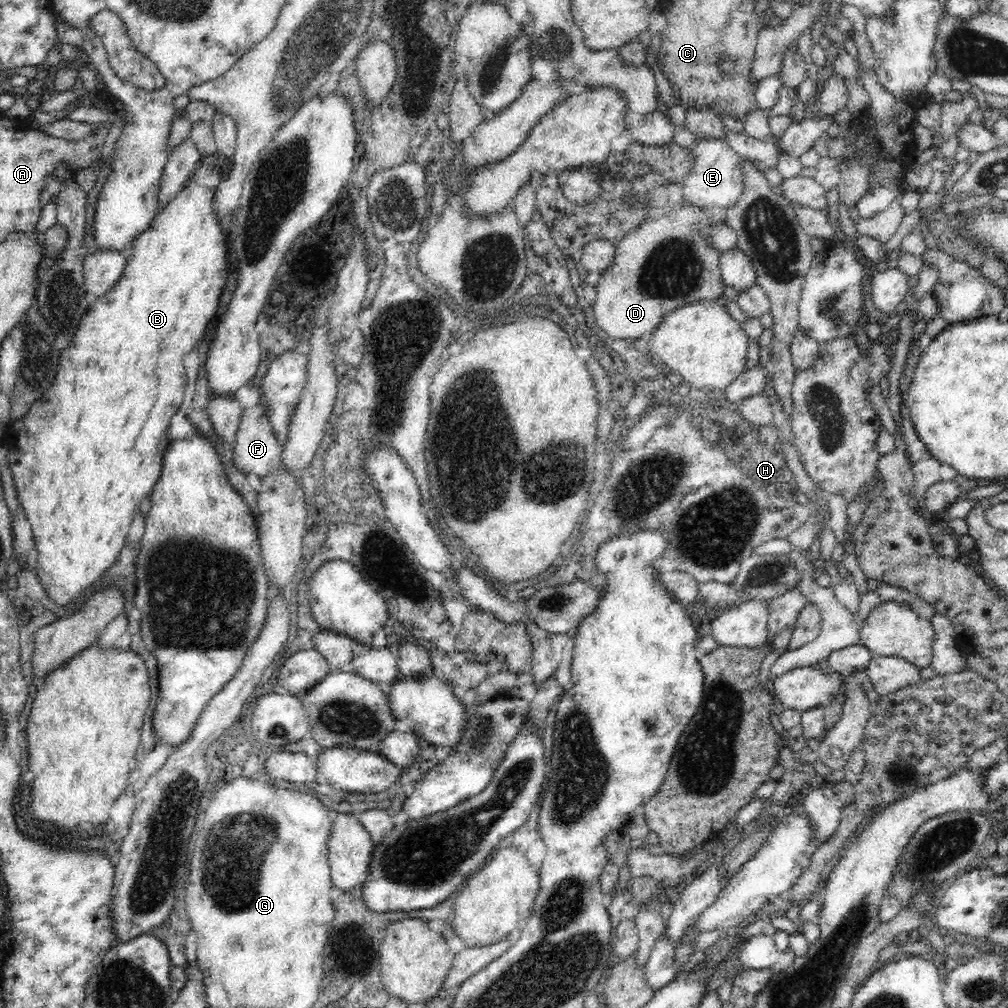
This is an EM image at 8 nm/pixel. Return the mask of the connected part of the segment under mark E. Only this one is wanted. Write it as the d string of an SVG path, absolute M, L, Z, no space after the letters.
M718 138L694 142L691 150L695 161L682 185L683 200L700 208L730 208L736 204L744 190L742 158L729 145Z

